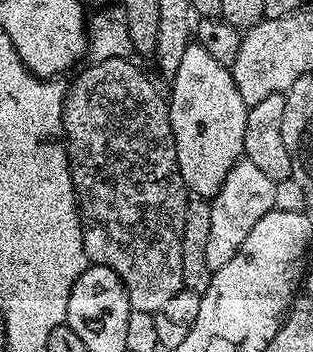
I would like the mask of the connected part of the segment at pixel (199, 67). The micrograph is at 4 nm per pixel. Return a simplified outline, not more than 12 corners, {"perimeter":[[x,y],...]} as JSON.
{"perimeter":[[191,44],[169,83],[180,176],[212,200],[243,157],[231,67]]}

